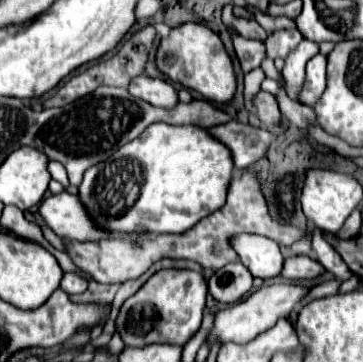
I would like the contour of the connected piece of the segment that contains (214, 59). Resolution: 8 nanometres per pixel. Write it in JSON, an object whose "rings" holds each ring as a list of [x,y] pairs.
{"rings":[[[194,21],[172,27],[170,35],[160,41],[156,49],[156,67],[172,81],[180,83],[186,89],[194,89],[204,99],[210,99],[216,103],[230,101],[236,91],[236,77],[234,77],[232,61],[220,37],[212,29]]]}

